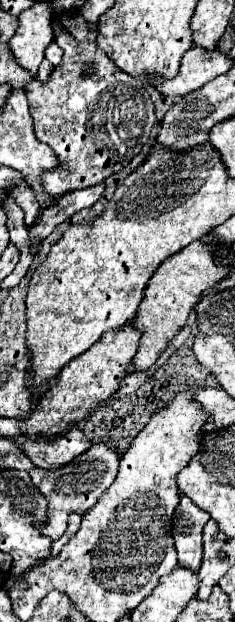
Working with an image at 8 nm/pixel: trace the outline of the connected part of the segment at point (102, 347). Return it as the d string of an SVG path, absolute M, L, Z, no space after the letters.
M126 324L118 332L106 332L90 350L86 350L62 368L62 372L56 378L56 384L40 400L34 414L22 422L22 432L28 436L56 436L72 428L76 422L84 420L92 410L96 410L120 388L130 360L136 354L138 340L140 332L130 324Z

